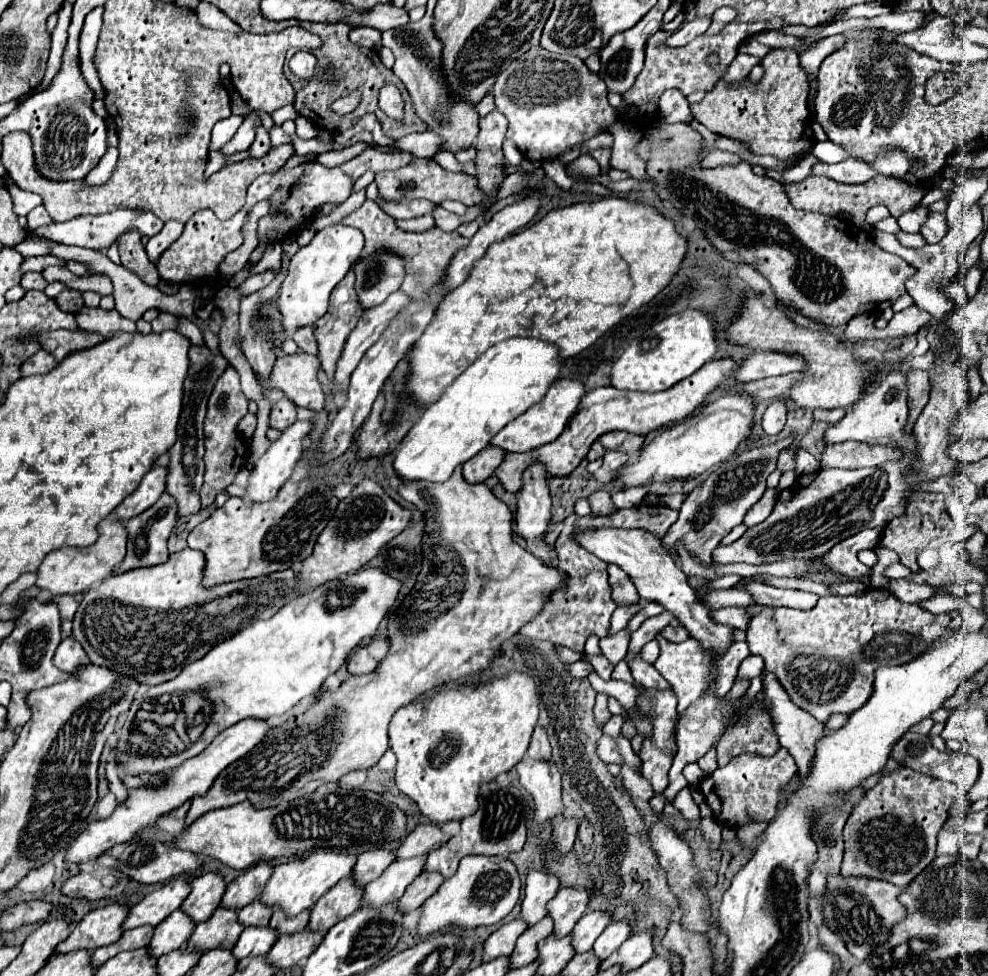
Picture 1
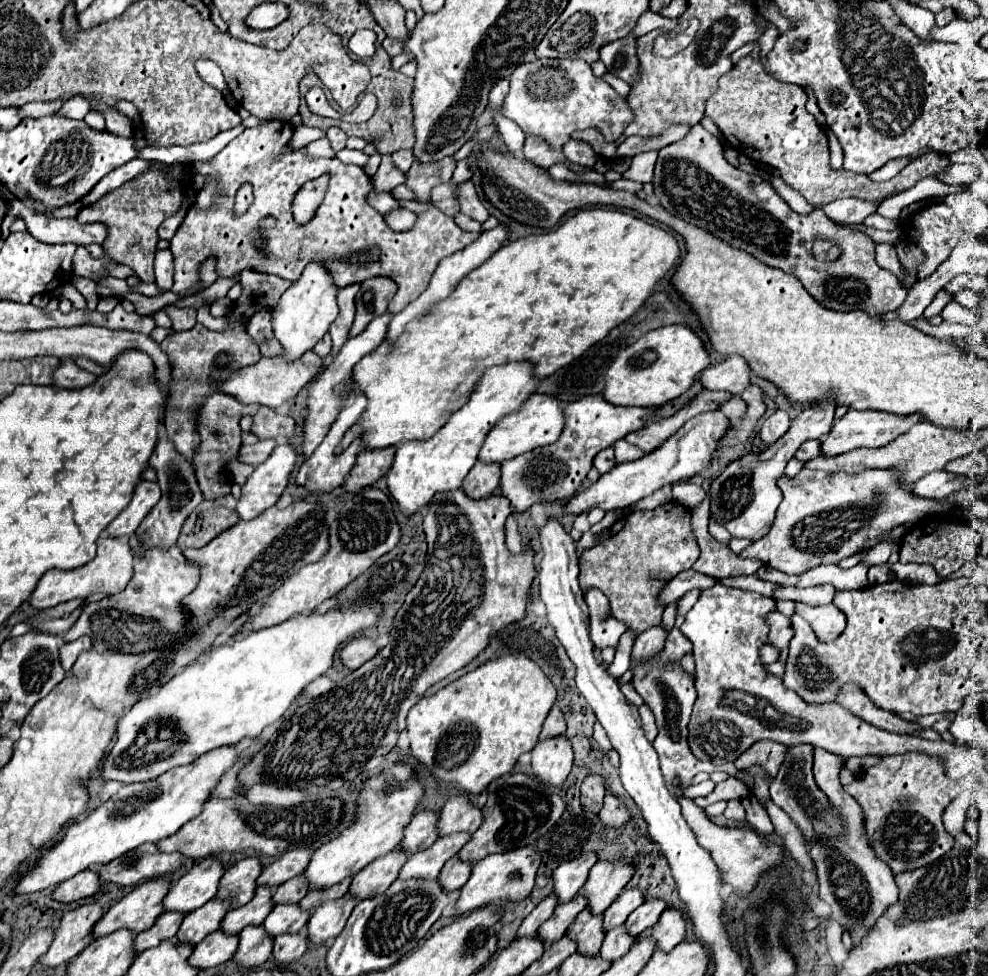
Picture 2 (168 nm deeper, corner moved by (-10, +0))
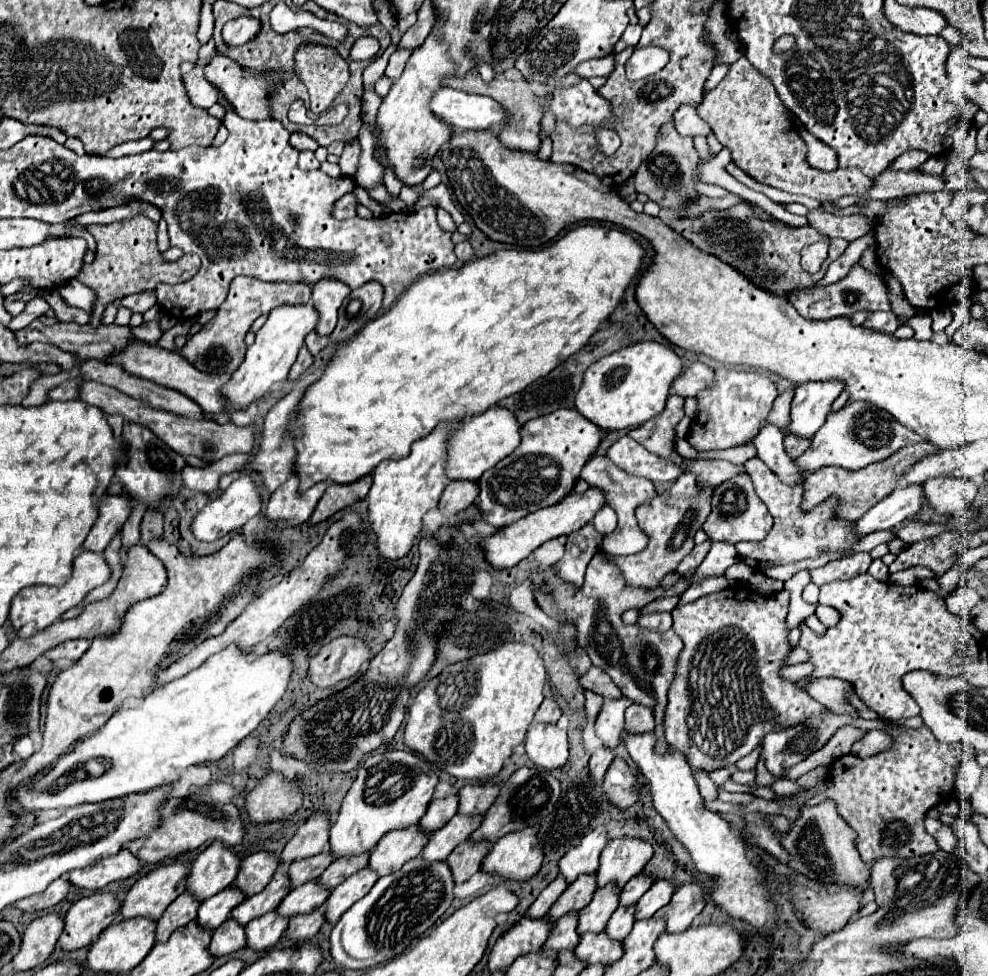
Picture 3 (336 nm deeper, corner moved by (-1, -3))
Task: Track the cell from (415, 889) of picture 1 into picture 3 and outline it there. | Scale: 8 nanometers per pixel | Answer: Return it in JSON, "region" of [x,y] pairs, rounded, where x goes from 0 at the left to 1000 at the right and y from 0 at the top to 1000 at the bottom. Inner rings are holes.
{"region":[[[469,863],[454,875],[452,887],[459,895],[461,906],[471,904],[481,893],[485,893],[485,883],[489,881],[489,875],[493,875],[493,871],[493,863],[481,863],[481,867],[477,867],[477,863]]]}

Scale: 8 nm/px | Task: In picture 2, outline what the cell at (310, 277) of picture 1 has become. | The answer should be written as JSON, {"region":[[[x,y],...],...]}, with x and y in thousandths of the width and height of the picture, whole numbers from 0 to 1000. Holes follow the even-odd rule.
{"region":[[[316,267],[308,276],[306,284],[300,290],[296,290],[291,298],[287,298],[279,317],[275,317],[275,337],[277,337],[277,345],[285,353],[285,366],[289,366],[291,370],[300,370],[330,343],[334,331],[342,325],[340,300],[342,294],[336,290],[326,269],[320,267]]]}

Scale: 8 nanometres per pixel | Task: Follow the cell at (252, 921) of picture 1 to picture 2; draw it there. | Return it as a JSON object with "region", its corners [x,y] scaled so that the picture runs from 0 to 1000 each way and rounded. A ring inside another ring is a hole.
{"region":[[[304,897],[302,899],[296,899],[296,901],[291,901],[289,905],[285,905],[281,911],[279,911],[279,915],[277,915],[277,925],[281,927],[281,925],[302,925],[310,915],[312,915],[312,905],[308,905],[308,901],[304,901]]]}

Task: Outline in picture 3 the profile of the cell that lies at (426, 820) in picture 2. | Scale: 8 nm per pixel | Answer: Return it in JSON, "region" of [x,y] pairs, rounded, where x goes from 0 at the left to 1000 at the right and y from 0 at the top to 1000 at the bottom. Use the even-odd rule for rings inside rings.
{"region":[[[461,814],[448,818],[448,820],[436,820],[434,828],[430,832],[430,836],[424,840],[424,850],[428,852],[440,852],[444,848],[448,848],[459,836],[463,834],[463,822],[461,822]]]}

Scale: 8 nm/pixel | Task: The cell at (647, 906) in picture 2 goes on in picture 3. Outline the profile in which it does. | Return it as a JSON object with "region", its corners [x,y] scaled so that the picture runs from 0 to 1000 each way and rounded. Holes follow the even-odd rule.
{"region":[[[665,902],[643,926],[643,943],[659,941],[669,928],[673,928],[681,918],[681,906],[675,902]]]}

